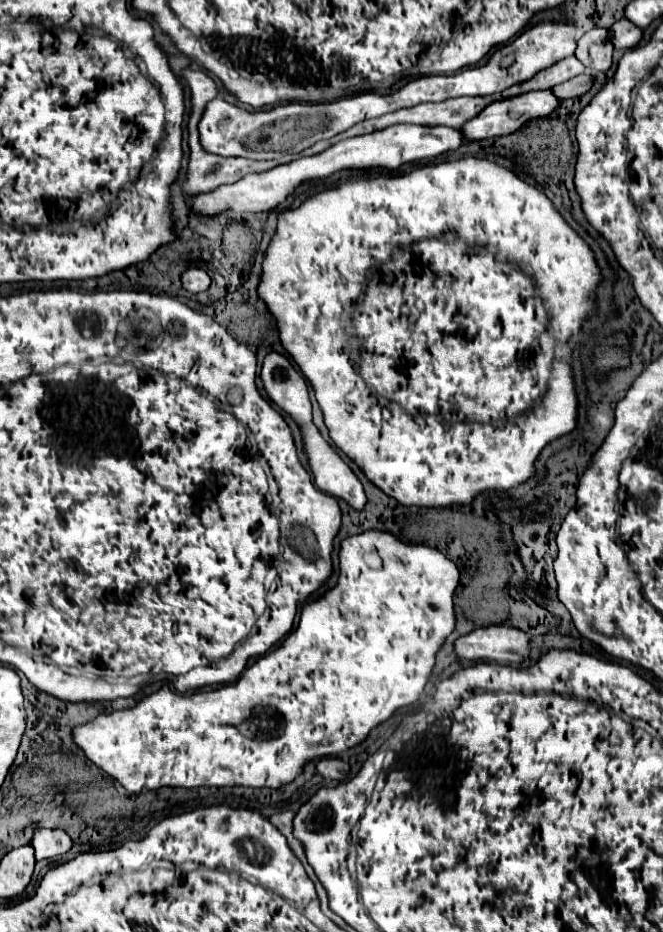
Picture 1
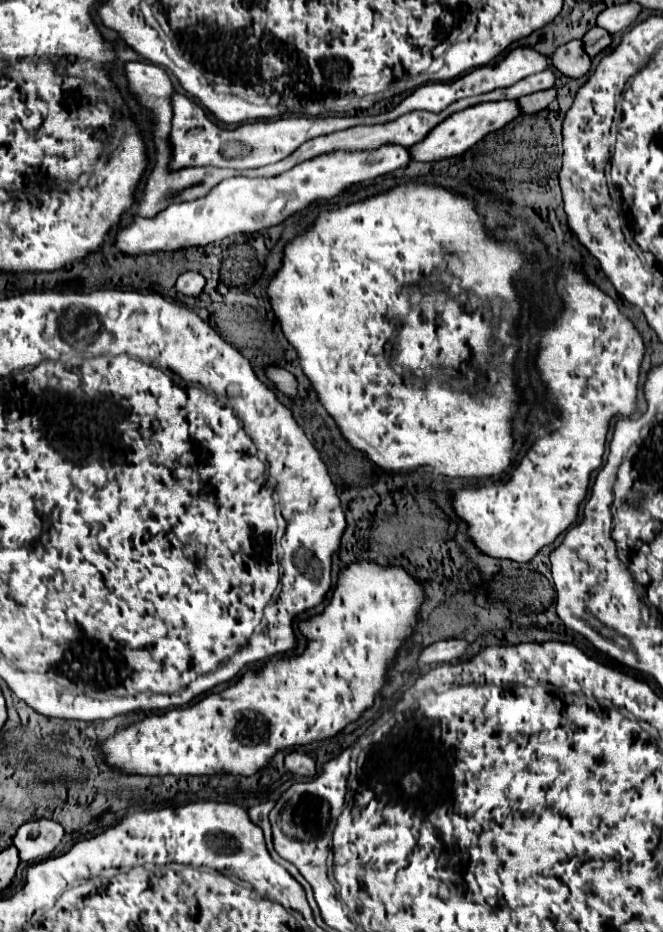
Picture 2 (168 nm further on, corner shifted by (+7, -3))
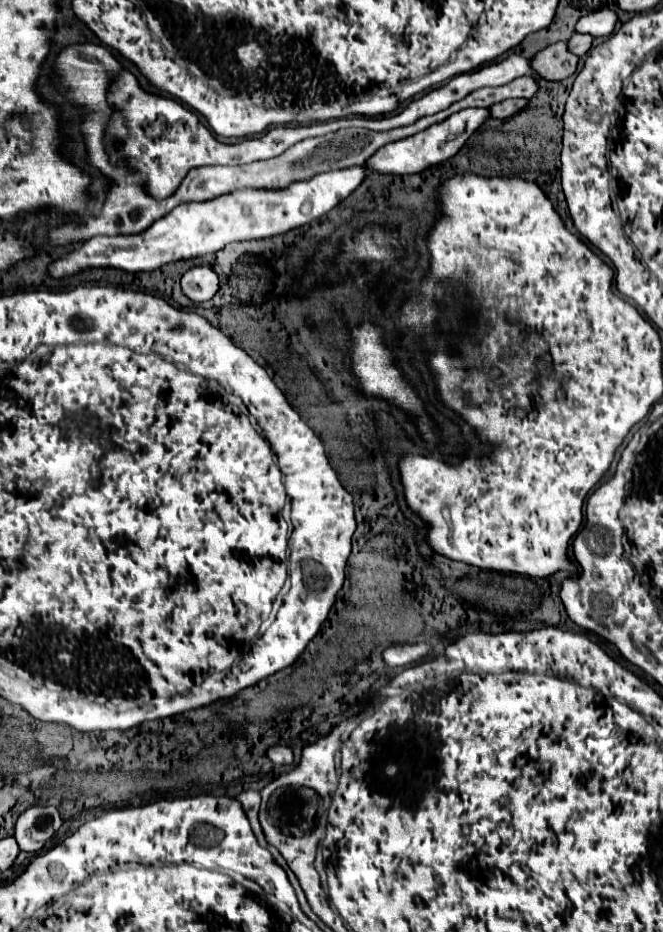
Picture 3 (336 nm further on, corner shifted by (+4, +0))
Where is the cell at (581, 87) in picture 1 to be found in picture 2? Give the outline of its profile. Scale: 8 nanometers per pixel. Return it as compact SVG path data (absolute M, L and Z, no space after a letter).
M550 88L550 90L542 90L542 92L534 92L534 94L528 94L528 96L522 96L518 100L522 112L526 114L532 114L532 112L540 112L544 108L548 108L548 104L556 98L556 88Z

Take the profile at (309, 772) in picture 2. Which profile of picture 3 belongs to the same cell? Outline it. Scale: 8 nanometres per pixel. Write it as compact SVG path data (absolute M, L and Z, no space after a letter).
M275 745L267 749L267 757L275 763L275 765L293 765L293 753L289 747L285 745Z

